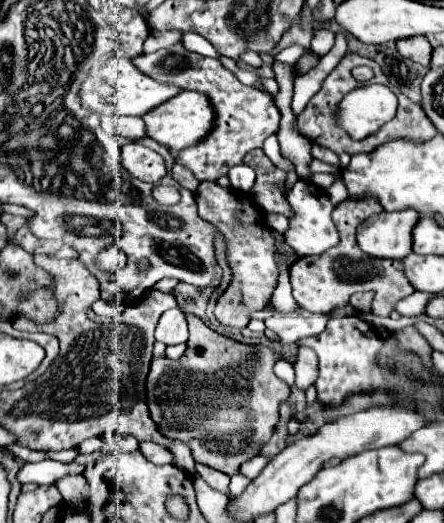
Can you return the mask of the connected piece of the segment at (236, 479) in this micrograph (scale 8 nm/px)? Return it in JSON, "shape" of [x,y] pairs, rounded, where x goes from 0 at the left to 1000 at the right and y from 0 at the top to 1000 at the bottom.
{"shape":[[[545,906],[523,910],[523,922],[518,922],[518,937],[523,937],[523,945],[527,945],[527,948],[541,948],[541,945],[554,937],[554,929],[559,929],[563,922],[568,922],[568,918],[554,914],[554,910],[545,910]]]}

